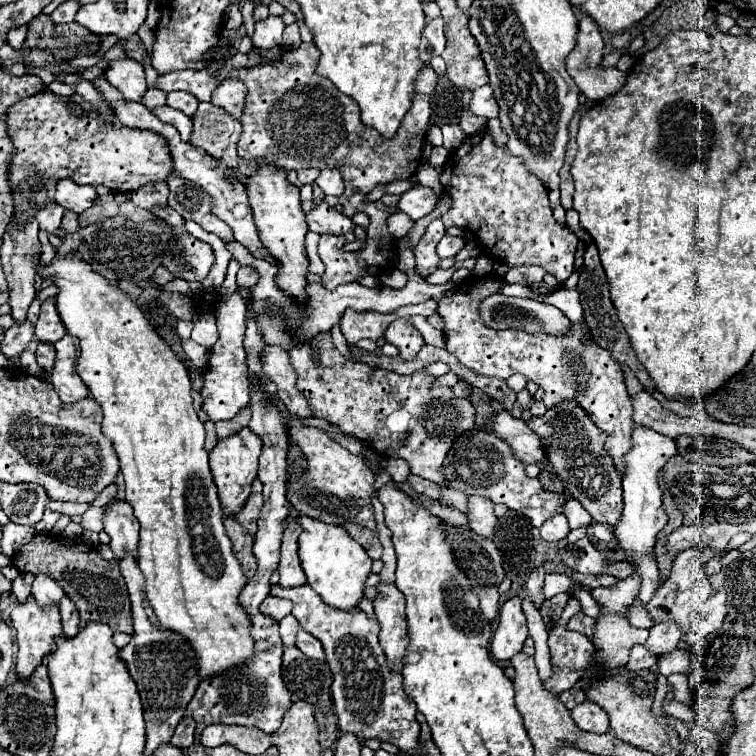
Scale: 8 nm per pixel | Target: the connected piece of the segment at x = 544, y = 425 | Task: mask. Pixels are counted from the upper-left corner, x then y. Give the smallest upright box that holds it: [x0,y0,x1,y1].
[528,402,622,526]

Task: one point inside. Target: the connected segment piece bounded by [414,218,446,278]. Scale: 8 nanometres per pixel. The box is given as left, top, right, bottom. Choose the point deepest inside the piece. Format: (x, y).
(427, 261)

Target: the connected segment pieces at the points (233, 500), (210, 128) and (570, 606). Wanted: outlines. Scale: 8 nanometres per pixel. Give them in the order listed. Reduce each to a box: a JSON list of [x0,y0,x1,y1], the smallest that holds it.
[[210,428,262,516],[190,102,242,182],[544,596,596,696]]

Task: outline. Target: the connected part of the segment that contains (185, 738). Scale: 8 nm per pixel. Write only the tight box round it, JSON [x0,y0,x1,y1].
[172,718,194,750]

